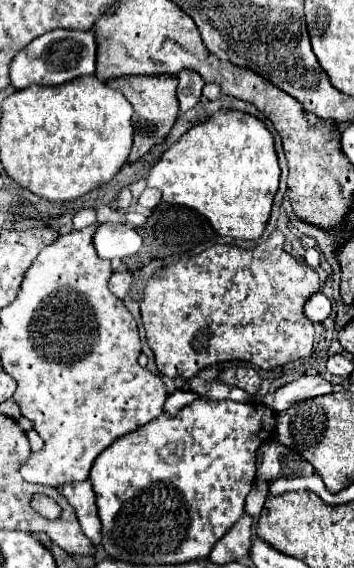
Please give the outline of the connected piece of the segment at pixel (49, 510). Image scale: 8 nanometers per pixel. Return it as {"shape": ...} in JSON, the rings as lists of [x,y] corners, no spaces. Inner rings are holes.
{"shape":[[[38,494],[34,496],[32,500],[32,508],[40,514],[40,516],[46,516],[46,518],[58,518],[60,516],[60,508],[56,506],[56,502],[44,494]]]}

